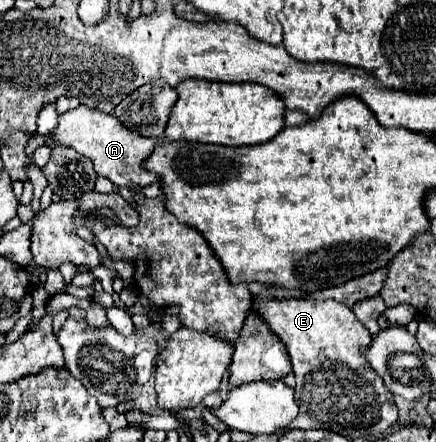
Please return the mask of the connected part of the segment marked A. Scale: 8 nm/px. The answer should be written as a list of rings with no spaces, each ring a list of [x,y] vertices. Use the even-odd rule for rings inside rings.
[[[85,105],[59,115],[59,125],[53,131],[53,139],[47,141],[47,145],[69,145],[77,149],[77,153],[93,161],[97,175],[107,177],[113,185],[119,187],[127,187],[129,183],[147,187],[159,179],[157,173],[151,173],[143,167],[143,161],[155,151],[159,143],[161,141],[157,137],[141,137],[131,133],[121,121],[117,121],[117,117],[99,113],[97,109],[89,109]]]

